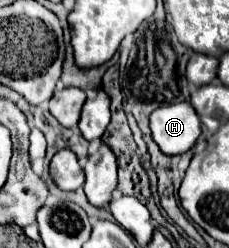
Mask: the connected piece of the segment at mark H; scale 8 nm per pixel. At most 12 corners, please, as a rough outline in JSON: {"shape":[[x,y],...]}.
{"shape":[[191,102],[151,114],[153,140],[183,154],[201,134]]}

